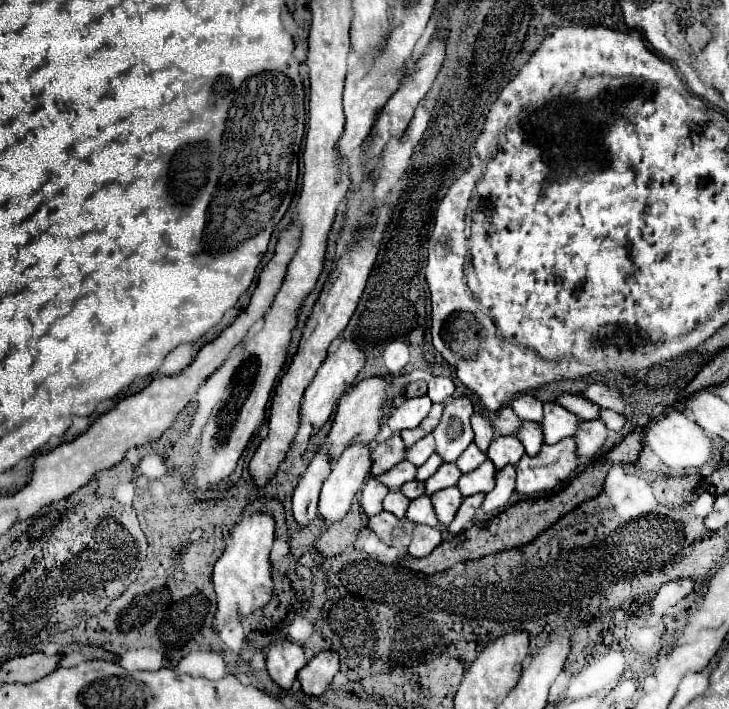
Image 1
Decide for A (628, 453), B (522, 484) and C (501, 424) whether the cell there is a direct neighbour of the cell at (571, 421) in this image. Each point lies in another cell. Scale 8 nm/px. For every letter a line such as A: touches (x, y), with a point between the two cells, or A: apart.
A: apart
B: touches (558, 440)
C: apart

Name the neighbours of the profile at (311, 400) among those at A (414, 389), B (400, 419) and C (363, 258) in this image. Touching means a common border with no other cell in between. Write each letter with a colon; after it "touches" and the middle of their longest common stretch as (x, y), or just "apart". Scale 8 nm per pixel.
A: apart
B: apart
C: touches (307, 386)

